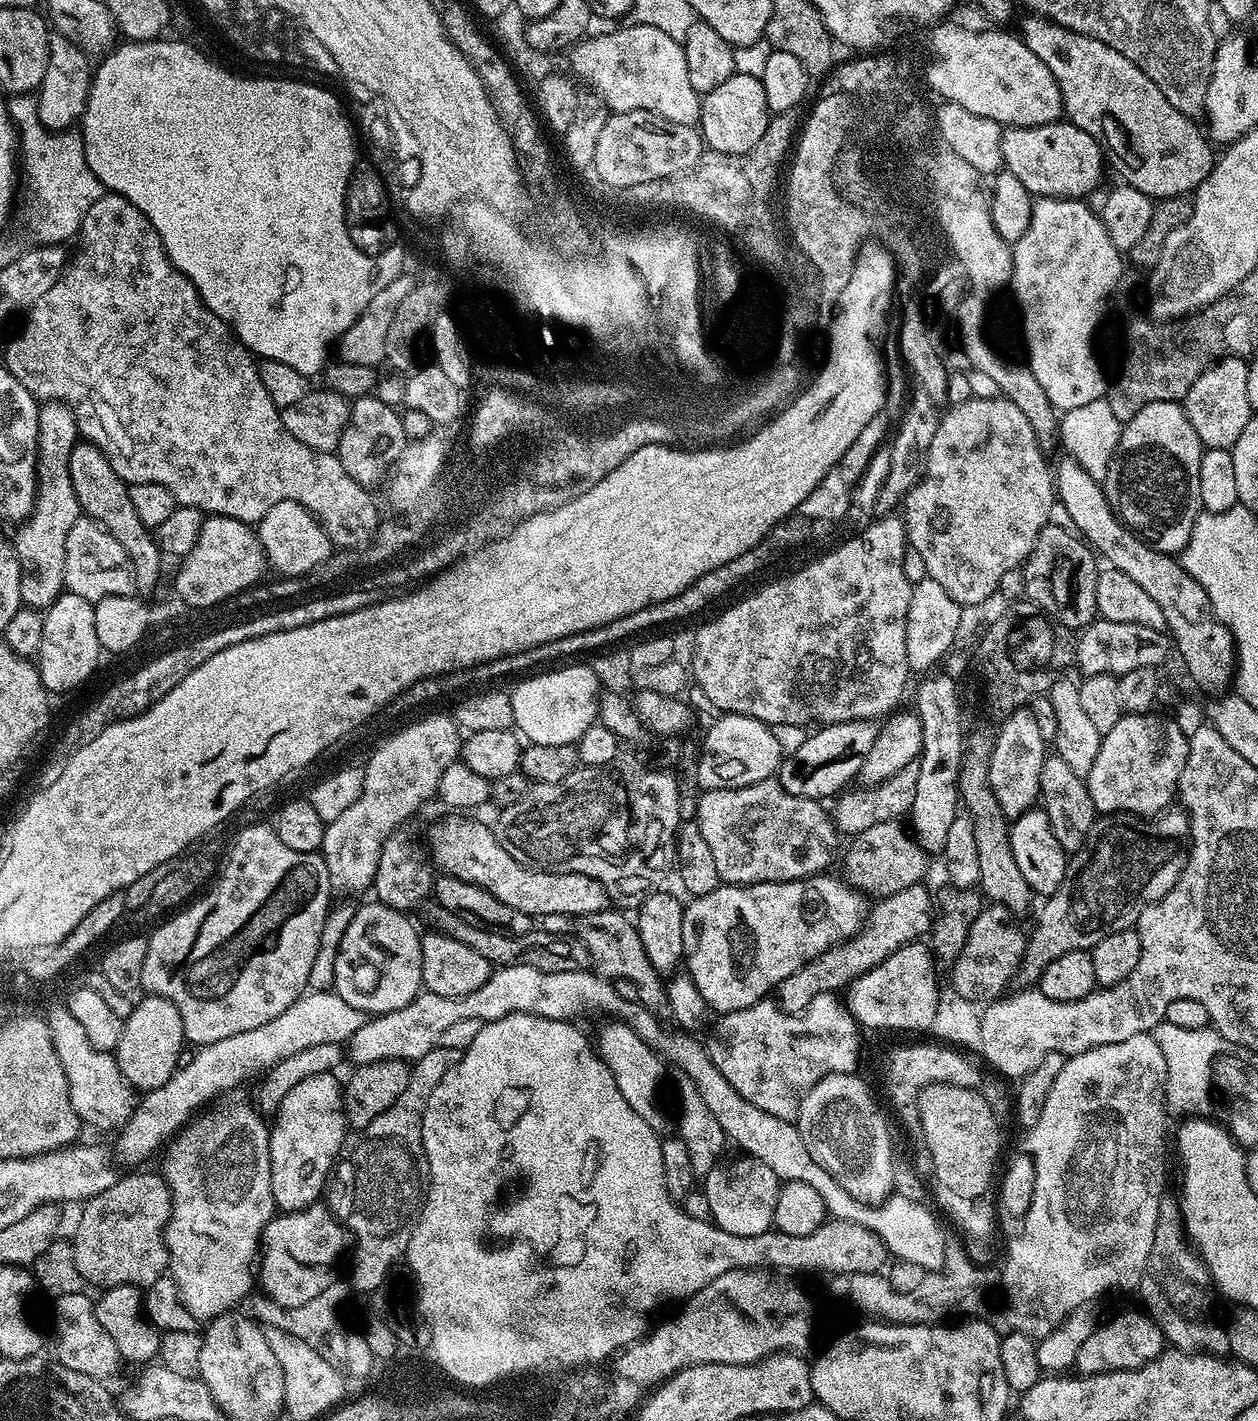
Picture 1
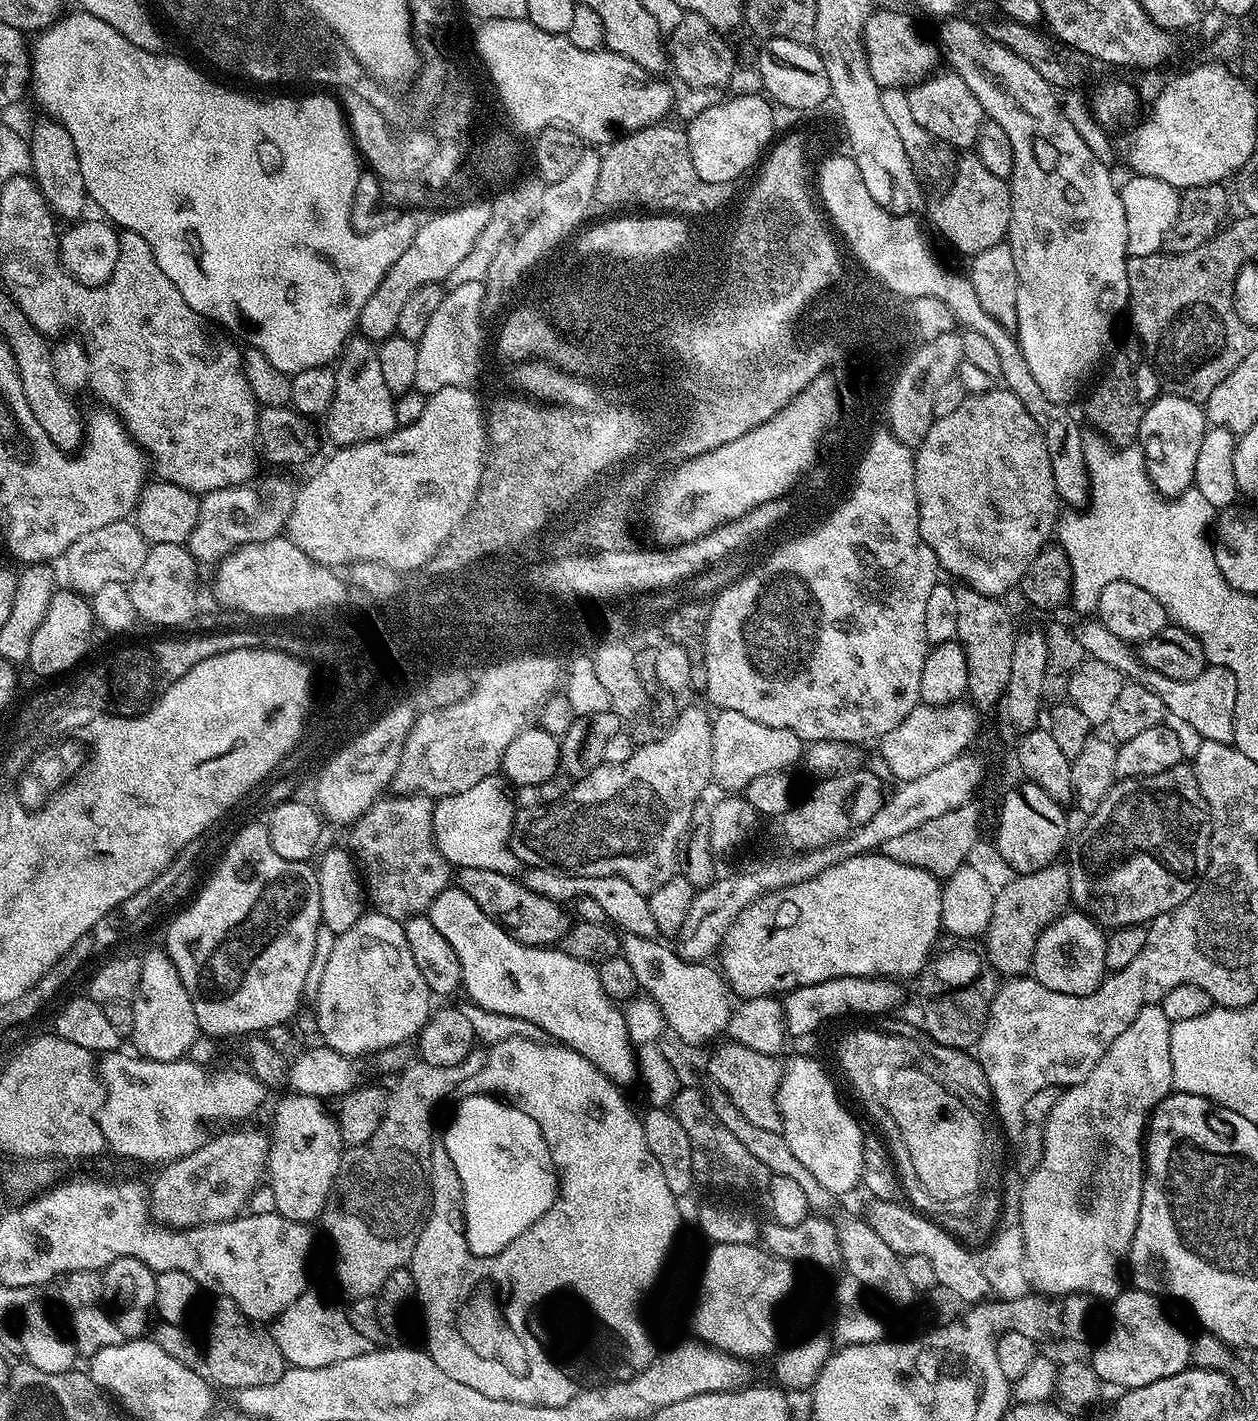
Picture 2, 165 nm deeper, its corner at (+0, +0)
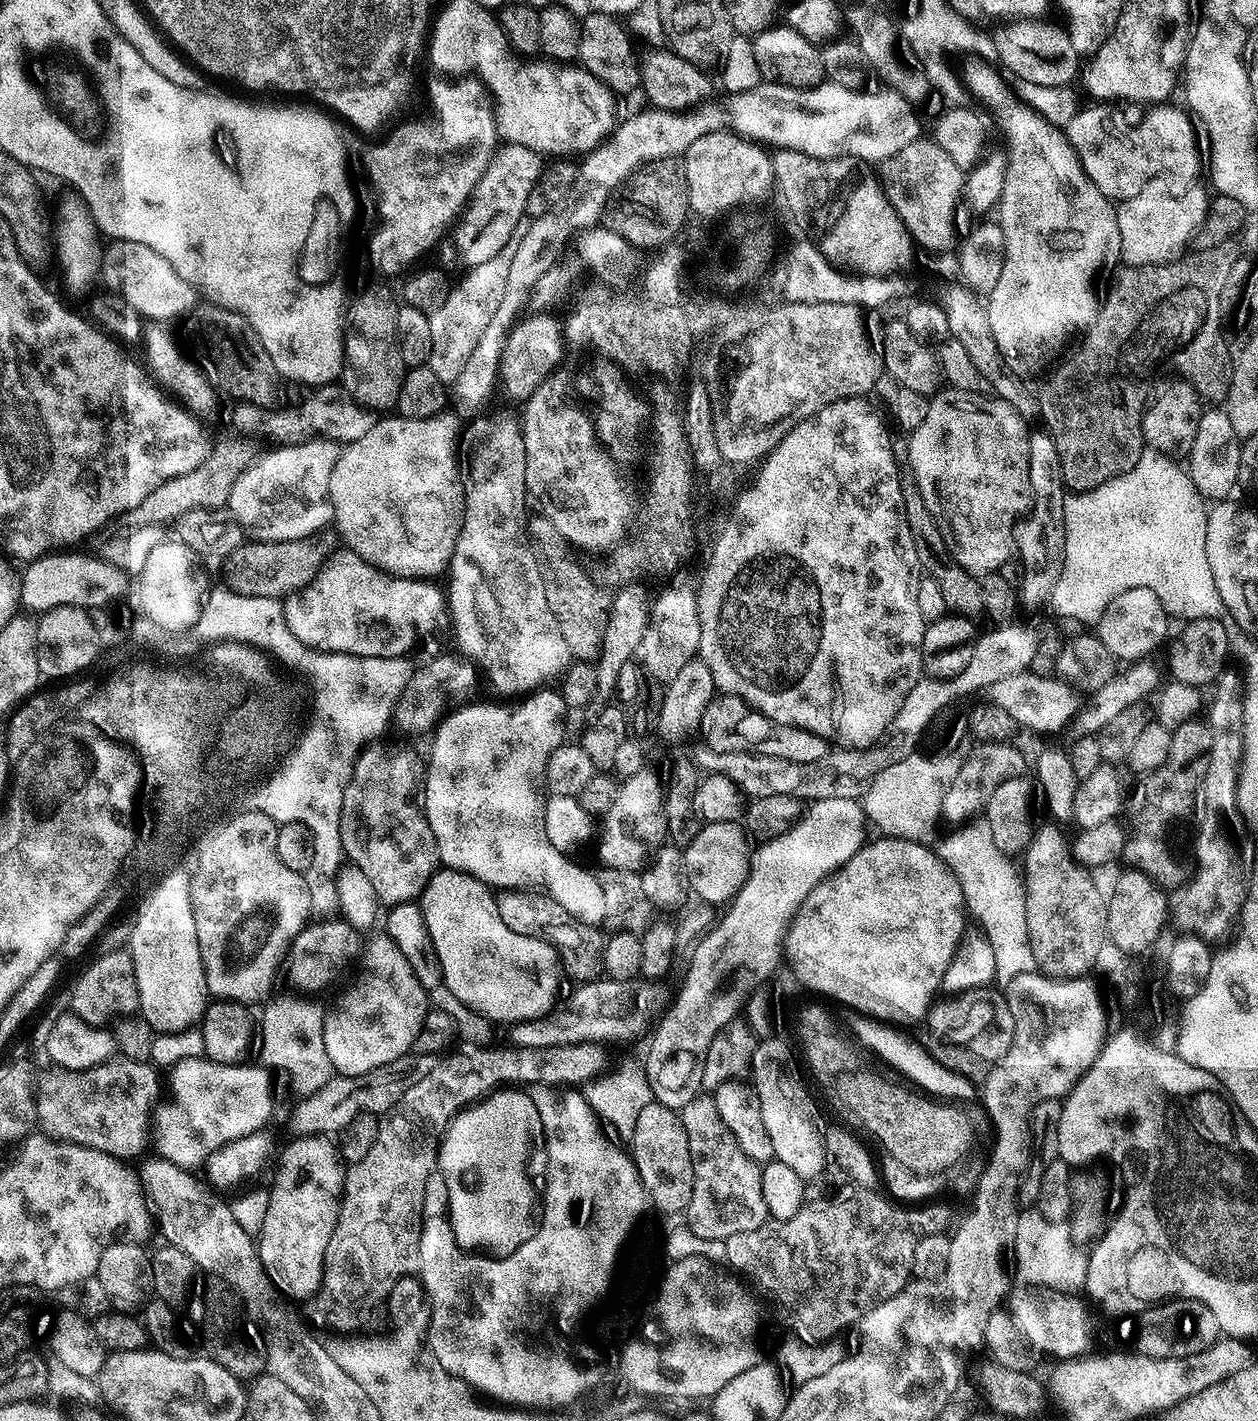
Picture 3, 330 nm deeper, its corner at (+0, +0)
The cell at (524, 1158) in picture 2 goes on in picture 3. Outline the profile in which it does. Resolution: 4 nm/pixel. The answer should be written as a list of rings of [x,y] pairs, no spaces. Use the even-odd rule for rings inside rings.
[[[518,1088],[489,1093],[457,1112],[448,1125],[440,1143],[437,1169],[446,1179],[456,1243],[465,1251],[498,1250],[501,1255],[513,1255],[536,1232],[538,1188],[530,1178],[528,1162],[543,1135],[537,1106],[527,1091]]]

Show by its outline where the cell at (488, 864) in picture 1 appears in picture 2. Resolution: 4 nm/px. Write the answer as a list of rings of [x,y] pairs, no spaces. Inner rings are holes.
[[[547,866],[535,867],[530,869],[525,876],[522,876],[522,883],[534,894],[540,894],[551,900],[561,902],[567,902],[567,900],[575,902],[587,898],[598,902],[598,906],[602,906],[608,921],[615,925],[621,933],[637,935],[638,938],[646,939],[657,935],[654,918],[650,915],[650,902],[646,893],[638,890],[635,886],[630,886],[630,882],[626,882],[626,878],[618,878],[617,876],[572,876],[568,872],[562,872]]]

